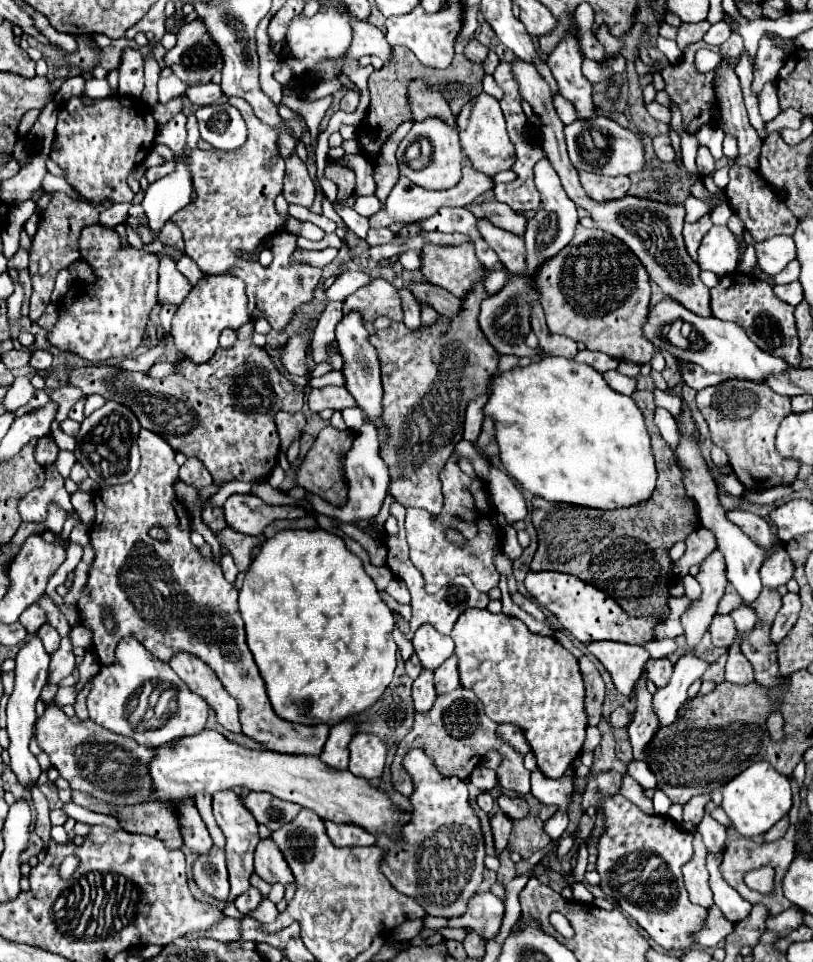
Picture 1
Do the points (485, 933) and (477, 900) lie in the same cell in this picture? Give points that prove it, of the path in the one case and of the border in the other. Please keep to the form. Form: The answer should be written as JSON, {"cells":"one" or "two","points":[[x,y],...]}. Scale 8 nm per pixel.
{"cells":"one","points":[[487,906]]}

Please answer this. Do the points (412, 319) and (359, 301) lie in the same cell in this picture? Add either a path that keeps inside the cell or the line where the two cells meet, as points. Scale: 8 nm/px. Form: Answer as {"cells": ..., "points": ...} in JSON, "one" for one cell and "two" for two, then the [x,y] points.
{"cells":"two","points":[[399,290],[403,299],[403,322]]}

